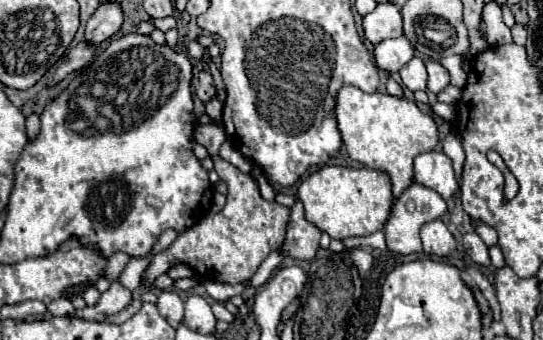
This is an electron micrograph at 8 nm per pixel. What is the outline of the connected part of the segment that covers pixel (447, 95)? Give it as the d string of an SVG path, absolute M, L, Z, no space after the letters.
M453 85L447 86L441 93L437 95L439 102L448 104L457 103L461 98L461 90Z

